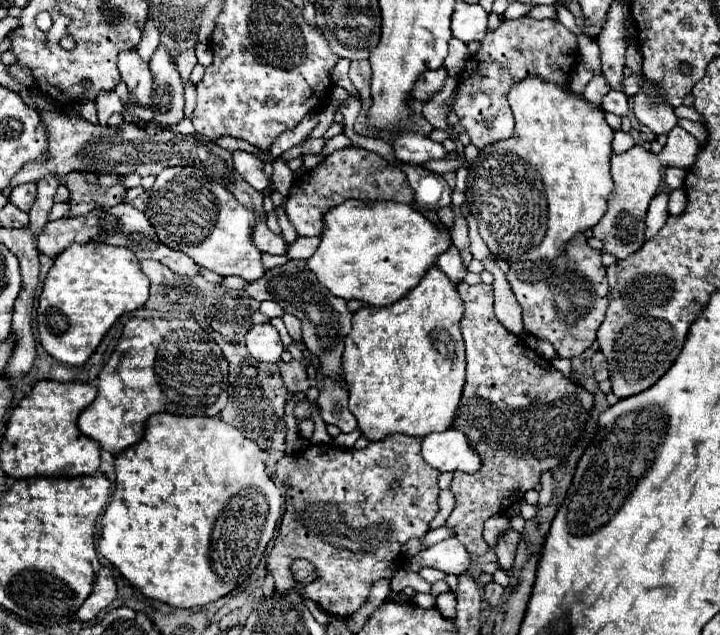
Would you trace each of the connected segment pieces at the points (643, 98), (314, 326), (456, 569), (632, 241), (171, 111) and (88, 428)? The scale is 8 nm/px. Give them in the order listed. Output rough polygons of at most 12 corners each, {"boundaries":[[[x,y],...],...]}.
{"boundaries":[[[637,75],[633,113],[657,135],[667,135],[677,117],[663,89]],[[291,259],[243,291],[301,321],[321,377],[345,385],[343,299]],[[449,537],[412,558],[405,570],[433,567],[459,575],[471,567],[471,555]],[[641,145],[611,155],[615,189],[593,237],[617,259],[641,249],[661,181]],[[159,45],[151,111],[159,129],[183,119],[183,81]],[[129,319],[79,415],[117,455],[159,411],[217,417],[229,365],[193,319]]]}

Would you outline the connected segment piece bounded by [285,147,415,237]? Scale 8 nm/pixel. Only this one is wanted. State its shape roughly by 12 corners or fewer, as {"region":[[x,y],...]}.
{"region":[[361,147],[305,171],[285,213],[301,237],[347,199],[413,205],[401,169]]}

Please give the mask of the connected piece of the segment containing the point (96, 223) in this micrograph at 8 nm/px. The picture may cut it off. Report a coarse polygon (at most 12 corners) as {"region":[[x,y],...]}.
{"region":[[129,203],[49,221],[37,249],[57,257],[71,243],[103,241],[197,275],[185,253],[163,245]]}

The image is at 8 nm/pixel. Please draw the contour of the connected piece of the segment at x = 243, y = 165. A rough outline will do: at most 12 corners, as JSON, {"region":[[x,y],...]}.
{"region":[[233,151],[235,171],[257,191],[269,187],[263,161]]}

